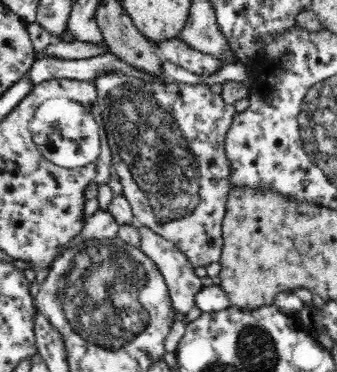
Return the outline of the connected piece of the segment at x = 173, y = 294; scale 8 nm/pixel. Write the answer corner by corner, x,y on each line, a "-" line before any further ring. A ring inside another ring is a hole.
138,225
137,229
141,236
140,249
163,276
174,312
179,316
186,315
190,308
194,308
196,293
203,287
194,271
195,266
170,240
144,225

